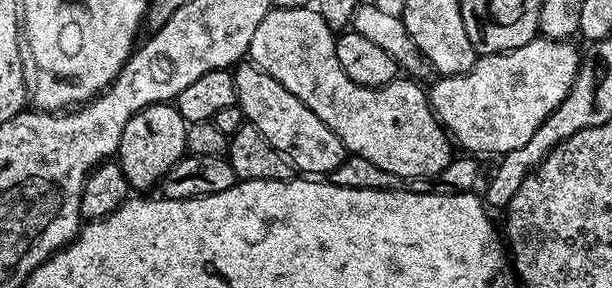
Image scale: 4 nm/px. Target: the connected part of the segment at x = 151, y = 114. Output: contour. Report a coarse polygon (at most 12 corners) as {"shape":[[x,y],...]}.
{"shape":[[174,104],[147,106],[121,132],[128,187],[147,192],[187,154]]}

